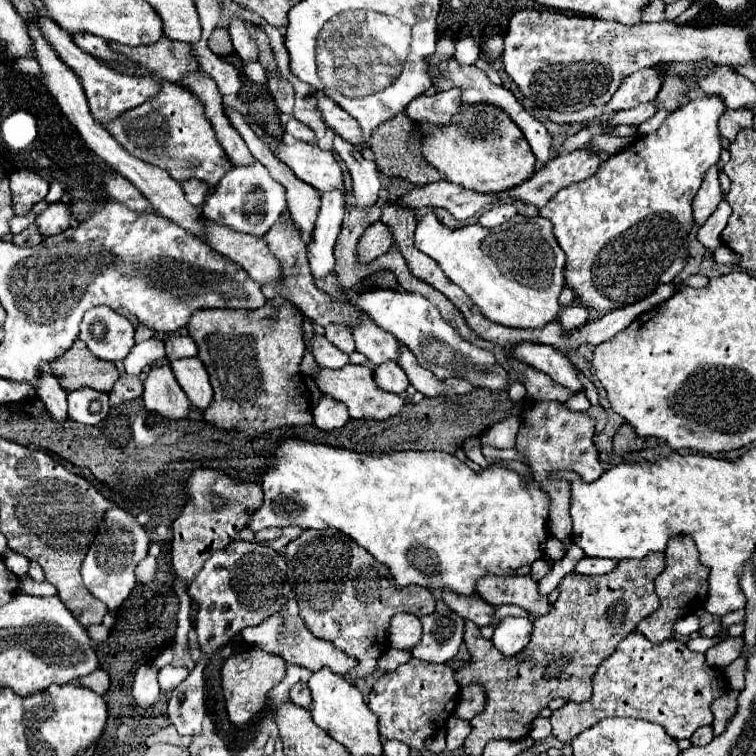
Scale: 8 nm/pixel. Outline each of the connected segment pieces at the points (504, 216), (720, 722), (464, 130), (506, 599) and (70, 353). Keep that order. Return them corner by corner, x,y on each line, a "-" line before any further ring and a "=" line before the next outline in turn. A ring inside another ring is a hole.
499,202
499,204
493,204
481,218
479,218
479,224
485,226
485,228
495,228
495,226
501,226
503,222
507,222
509,218
513,218
517,214
517,208
513,202
=
727,690
723,696
719,696
711,704
711,712
715,714
715,720
713,720
713,732
715,732
715,736
719,736
725,730
729,718
735,714
737,696
739,696
737,690
=
463,104
461,112
453,116
453,124
437,128
429,122
417,122
425,140
421,142
421,154
425,160
441,172
447,182
461,188
469,188
481,194
495,194
525,182
535,168
535,156
525,140
523,132
491,104
=
525,574
525,576
483,576
477,580
477,594
487,600
491,606
503,606
503,604
515,604
533,614
533,618
543,616
551,610
551,604
547,598
539,596
537,582
=
75,340
73,346
53,360
51,364
53,376
61,382
63,390
75,390
75,388
93,388
101,392
109,392
119,378
119,372
113,362
95,358
83,340

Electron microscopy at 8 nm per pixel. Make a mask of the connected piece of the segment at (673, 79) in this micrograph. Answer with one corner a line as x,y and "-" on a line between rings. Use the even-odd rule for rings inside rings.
667,74
663,80
663,88
659,90
655,100
657,108
663,106
667,112
673,112
687,100
689,100
689,84
685,82
685,78
677,74

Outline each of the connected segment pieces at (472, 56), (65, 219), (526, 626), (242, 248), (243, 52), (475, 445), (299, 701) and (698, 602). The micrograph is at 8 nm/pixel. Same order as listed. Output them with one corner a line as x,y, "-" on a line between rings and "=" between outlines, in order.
461,36
455,40
455,58
461,64
473,64
479,58
479,44
473,36
=
63,202
51,204
43,214
39,214
35,218
35,224
41,232
41,236
53,236
53,234
61,234
69,228
69,214
67,214
67,206
=
507,616
495,626
495,634
491,640
501,654
515,656
529,644
531,634
533,634
533,622
529,618
=
205,220
205,242
219,254
237,262
255,282
277,282
281,278
279,262
269,254
263,238
221,228
211,220
=
231,18
229,22
229,34
231,34
231,42
235,46
235,52
243,58
243,60
257,60
257,44
255,40
249,36
245,24
241,18
=
469,438
467,440
467,448
463,448
467,458
471,458
475,464
479,464
481,468
487,468
487,460
481,456
481,446
479,446
479,438
=
295,686
291,690
291,702
305,708
305,710
311,710
311,696
309,696
309,688
307,686
=
677,534
671,538
671,542
667,544
667,566
665,570
655,578
655,592
661,600
661,606
647,616
645,620
639,622
637,630
643,632
649,640
653,642
663,642
669,640
673,636
673,624
683,618
693,614
695,610
703,608
705,600
707,600
707,578
709,578
709,568
705,568
699,562
699,552
693,544
693,538
687,534

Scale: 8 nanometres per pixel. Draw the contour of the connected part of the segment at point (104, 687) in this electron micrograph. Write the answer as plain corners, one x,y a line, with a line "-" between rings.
95,670
95,672
87,674
87,676
83,676
79,680
79,684
93,690
93,692
97,692
99,696
103,696
111,686
111,678
109,678
109,674
105,670

